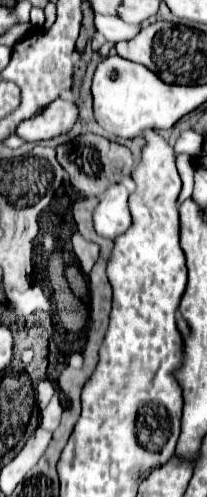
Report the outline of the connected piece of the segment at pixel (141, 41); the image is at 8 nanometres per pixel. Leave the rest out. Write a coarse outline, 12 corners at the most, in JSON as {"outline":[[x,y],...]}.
{"outline":[[164,23],[148,25],[134,39],[116,43],[118,55],[162,75],[152,59]]}

